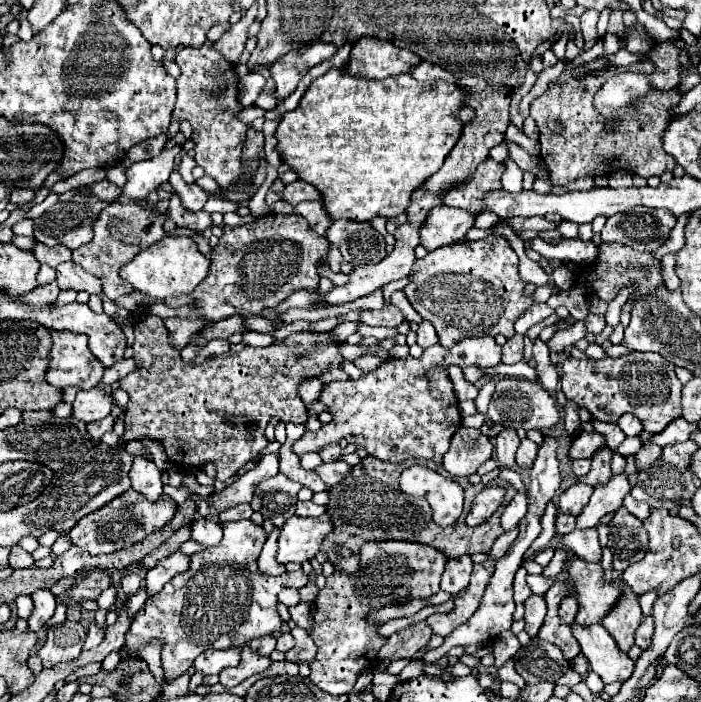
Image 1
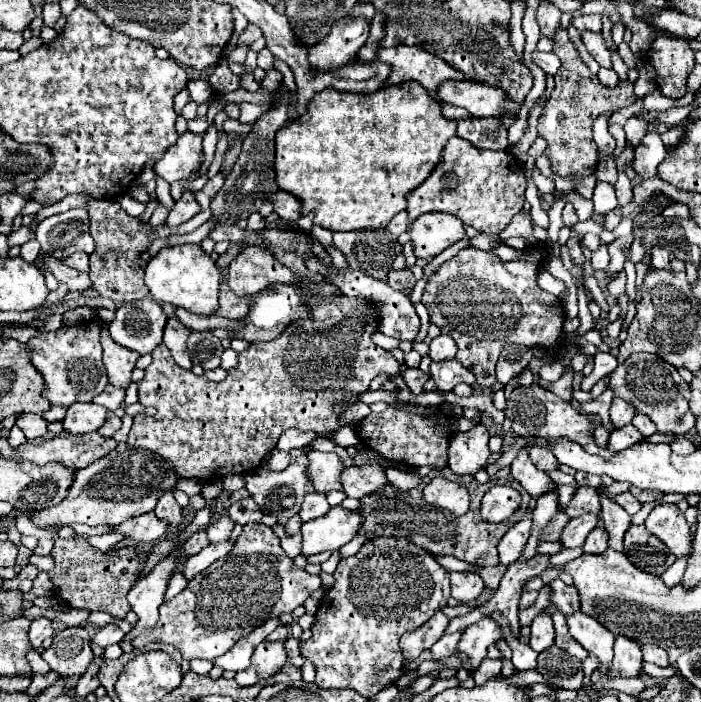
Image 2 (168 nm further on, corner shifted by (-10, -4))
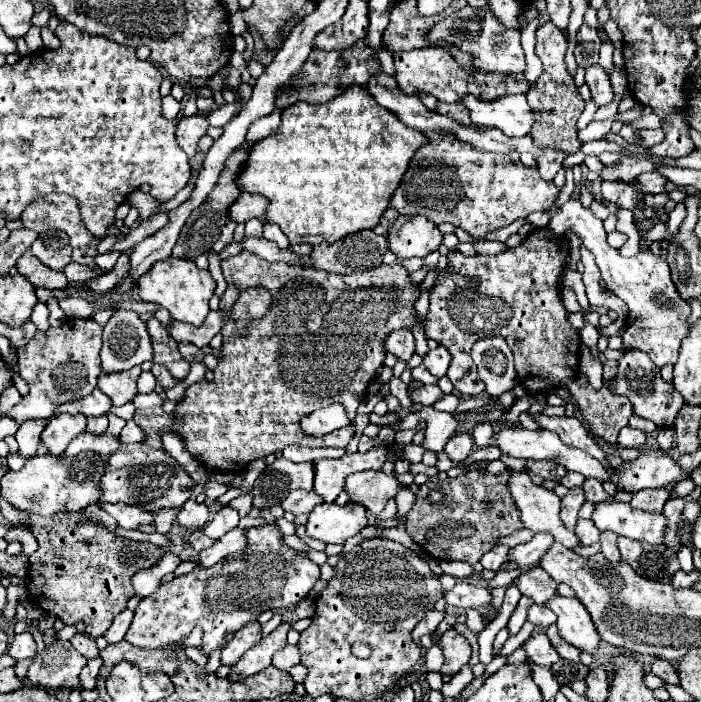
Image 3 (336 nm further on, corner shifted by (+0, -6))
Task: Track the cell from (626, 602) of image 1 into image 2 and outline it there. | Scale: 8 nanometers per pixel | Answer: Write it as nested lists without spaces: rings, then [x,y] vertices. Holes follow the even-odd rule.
[[[618,636],[614,644],[614,660],[612,670],[608,672],[610,678],[630,678],[638,676],[642,670],[642,652],[640,644],[628,636]]]

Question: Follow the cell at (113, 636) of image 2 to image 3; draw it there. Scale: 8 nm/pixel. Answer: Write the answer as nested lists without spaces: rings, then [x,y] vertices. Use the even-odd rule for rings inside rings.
[[[124,610],[124,612],[120,612],[118,614],[118,618],[112,622],[112,626],[108,628],[108,632],[104,634],[104,638],[112,644],[112,642],[120,642],[120,640],[124,640],[124,636],[126,636],[126,632],[128,632],[128,628],[130,628],[130,622],[132,622],[132,618],[134,618],[134,612],[132,610]]]

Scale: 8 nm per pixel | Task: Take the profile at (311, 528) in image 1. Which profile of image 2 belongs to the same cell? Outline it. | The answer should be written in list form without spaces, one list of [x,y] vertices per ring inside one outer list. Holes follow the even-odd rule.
[[[340,506],[330,508],[322,518],[302,524],[302,556],[334,552],[348,544],[360,528],[360,514]]]

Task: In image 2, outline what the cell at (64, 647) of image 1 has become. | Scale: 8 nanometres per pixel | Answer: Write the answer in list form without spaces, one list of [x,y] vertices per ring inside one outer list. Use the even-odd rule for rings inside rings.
[[[66,628],[64,632],[58,632],[42,654],[50,668],[62,676],[82,676],[92,662],[92,656],[86,628]]]

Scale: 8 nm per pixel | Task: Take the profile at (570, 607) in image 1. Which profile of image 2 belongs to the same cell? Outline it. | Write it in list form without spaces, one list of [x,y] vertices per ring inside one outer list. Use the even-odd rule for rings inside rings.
[[[554,578],[550,582],[554,594],[552,594],[552,602],[558,606],[558,610],[566,616],[572,616],[580,610],[580,598],[576,594],[576,588],[574,586],[568,586],[564,584],[560,578]]]

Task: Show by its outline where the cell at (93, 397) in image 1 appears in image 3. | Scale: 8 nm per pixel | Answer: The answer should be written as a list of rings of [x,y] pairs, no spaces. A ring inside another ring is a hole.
[[[70,414],[54,416],[42,430],[40,438],[50,454],[60,456],[70,444],[70,440],[84,430],[86,430],[86,416],[70,416]]]

